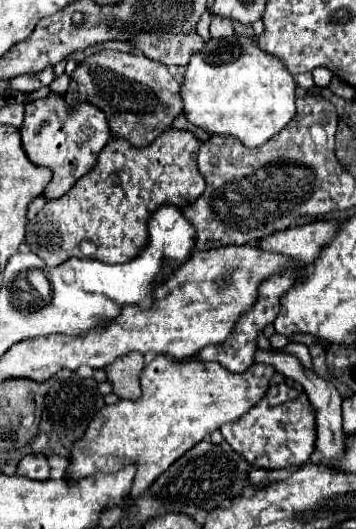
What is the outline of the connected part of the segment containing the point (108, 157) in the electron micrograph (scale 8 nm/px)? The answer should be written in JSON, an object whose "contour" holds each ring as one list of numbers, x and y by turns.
{"contour":[[166,129,162,137,156,137,146,147,134,147,130,141,124,139,110,139,106,147,100,151,98,163,90,173,86,173,68,193,64,193,60,199,48,201,42,211,26,225,26,243,32,253,44,259,48,267,60,265,62,261,70,257,82,257,80,241,88,239,96,243,96,259,104,263,126,263,134,259,140,253,140,247,146,243,146,221,152,213,152,209,160,205,190,205,196,197,204,191,204,177,196,169,196,157,198,157,200,141,194,133,182,131,182,129]]}

